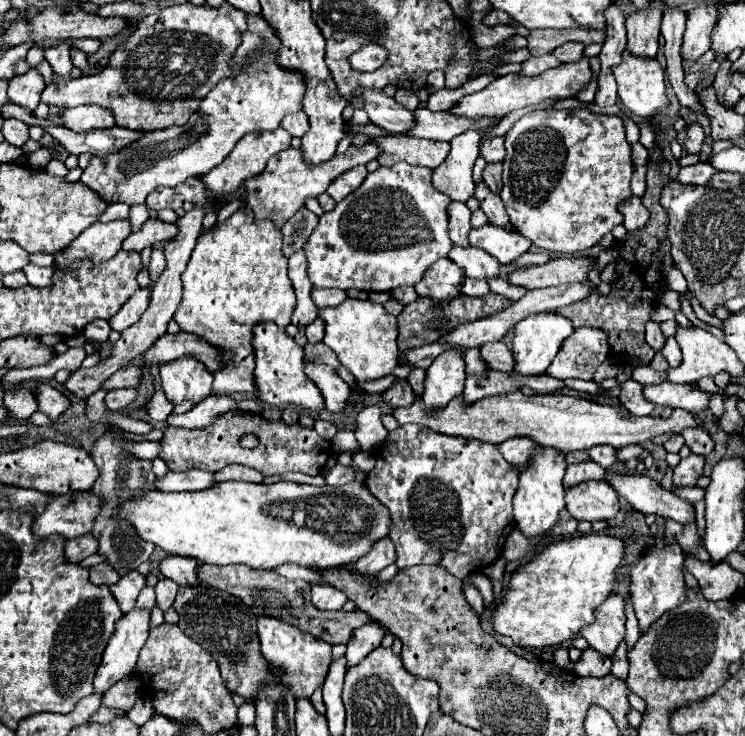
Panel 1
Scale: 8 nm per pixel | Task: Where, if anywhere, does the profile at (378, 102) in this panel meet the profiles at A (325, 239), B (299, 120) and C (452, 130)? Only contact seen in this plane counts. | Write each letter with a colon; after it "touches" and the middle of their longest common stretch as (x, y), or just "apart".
A: apart
B: apart
C: touches (415, 123)

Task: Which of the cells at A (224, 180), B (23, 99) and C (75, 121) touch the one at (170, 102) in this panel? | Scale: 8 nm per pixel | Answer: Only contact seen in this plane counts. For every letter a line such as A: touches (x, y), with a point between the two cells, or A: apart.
A: apart
B: touches (42, 92)
C: touches (97, 106)

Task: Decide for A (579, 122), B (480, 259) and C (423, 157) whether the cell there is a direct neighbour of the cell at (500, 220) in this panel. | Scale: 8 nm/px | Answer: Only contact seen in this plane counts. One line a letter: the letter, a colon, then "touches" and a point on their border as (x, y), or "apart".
A: touches (505, 210)
B: apart
C: apart

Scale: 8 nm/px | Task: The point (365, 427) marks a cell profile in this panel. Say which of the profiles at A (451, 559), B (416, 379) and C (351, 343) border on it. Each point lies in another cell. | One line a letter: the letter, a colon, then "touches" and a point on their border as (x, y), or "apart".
A: touches (381, 443)
B: apart
C: apart

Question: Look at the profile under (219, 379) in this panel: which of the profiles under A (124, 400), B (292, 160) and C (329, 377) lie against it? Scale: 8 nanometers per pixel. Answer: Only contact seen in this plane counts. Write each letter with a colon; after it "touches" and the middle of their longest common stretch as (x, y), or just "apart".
A: apart
B: touches (268, 220)
C: apart

